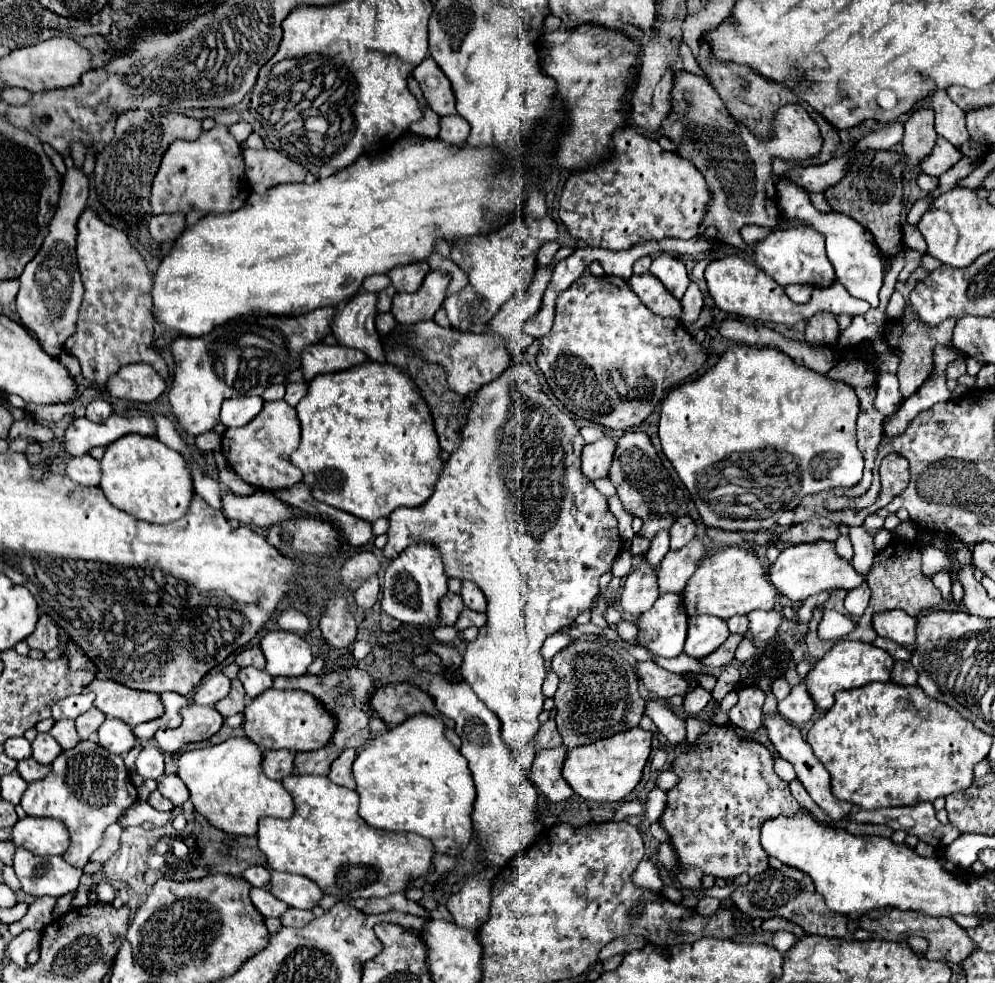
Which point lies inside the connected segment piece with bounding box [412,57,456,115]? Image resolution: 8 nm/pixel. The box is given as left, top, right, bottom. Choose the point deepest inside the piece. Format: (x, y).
(437, 91)

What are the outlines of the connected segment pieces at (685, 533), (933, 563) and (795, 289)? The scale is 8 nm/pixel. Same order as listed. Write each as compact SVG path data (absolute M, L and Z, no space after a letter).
M690 517L676 519L676 523L670 527L670 549L680 549L686 543L690 543L694 539L694 533L696 525Z
M936 547L922 549L922 573L926 573L928 579L932 579L938 571L950 573L950 569L952 569L952 563L948 561L946 553L942 553L940 549L936 551Z
M788 285L786 287L786 295L794 303L808 303L810 297L812 297L812 287L810 285Z

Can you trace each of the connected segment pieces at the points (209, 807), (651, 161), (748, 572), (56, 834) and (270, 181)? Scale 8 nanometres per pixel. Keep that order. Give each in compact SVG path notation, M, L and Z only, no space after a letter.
M228 739L220 745L184 751L178 759L178 777L190 791L194 809L208 819L210 825L232 835L256 835L262 817L290 819L294 815L294 801L286 795L280 781L268 779L260 771L262 747L250 739Z
M634 127L616 131L614 135L614 153L606 163L600 163L594 169L572 173L564 185L560 197L560 221L574 239L580 239L592 247L626 251L642 241L662 241L666 237L692 239L698 235L700 223L712 201L712 193L702 177L702 173L688 159L664 151L658 141L640 135Z
M740 547L722 549L714 555L702 557L696 573L688 579L682 601L688 615L714 615L730 619L734 615L746 615L754 609L774 609L778 591L768 583L768 575L762 571L762 559Z
M24 817L12 827L12 843L34 855L62 855L68 849L68 831L56 819Z
M244 149L244 161L250 187L258 195L282 183L302 183L306 177L302 165L292 163L288 157L272 149Z

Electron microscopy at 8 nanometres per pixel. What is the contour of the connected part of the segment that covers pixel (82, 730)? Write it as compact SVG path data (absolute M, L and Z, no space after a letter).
M92 707L90 711L86 711L84 715L80 715L76 719L76 729L78 729L78 737L80 739L90 739L98 727L104 723L104 715L100 715L100 711L96 711L96 707Z

